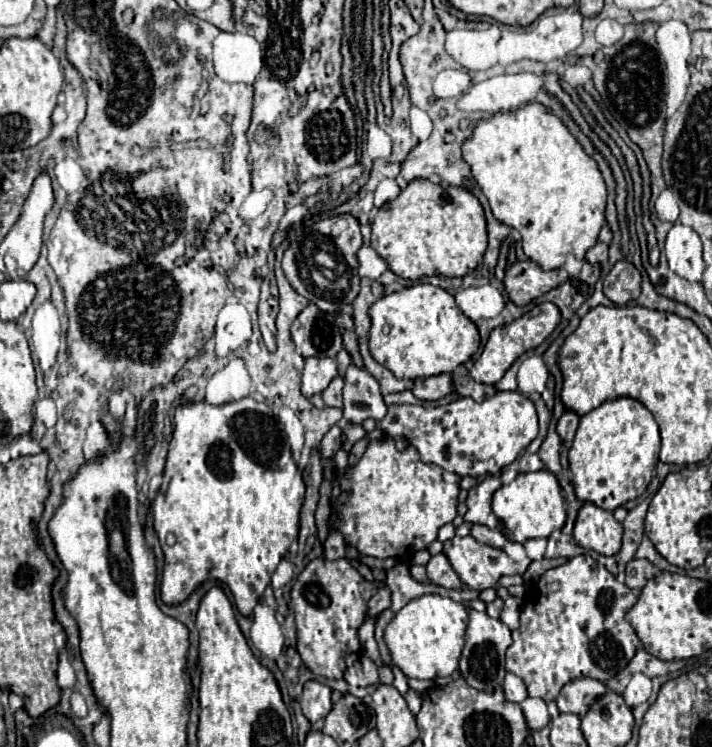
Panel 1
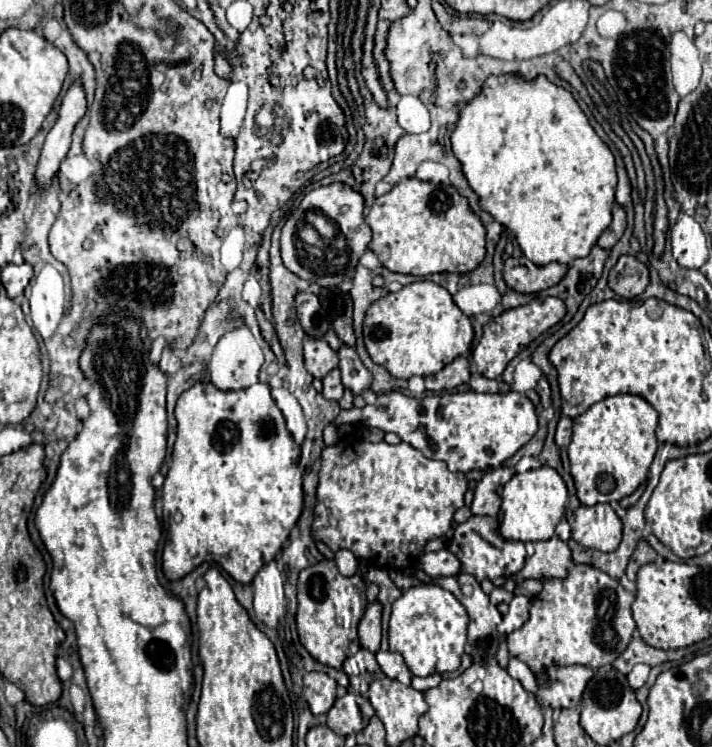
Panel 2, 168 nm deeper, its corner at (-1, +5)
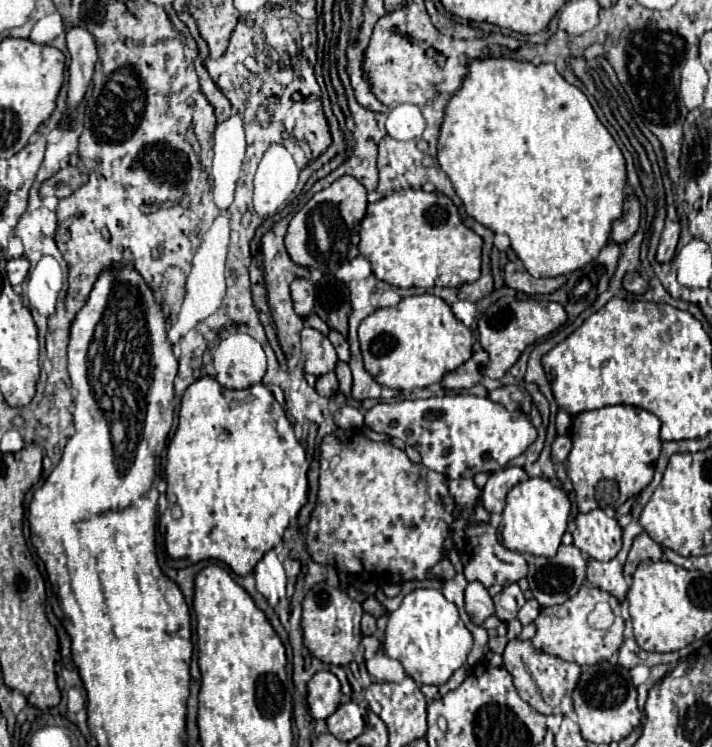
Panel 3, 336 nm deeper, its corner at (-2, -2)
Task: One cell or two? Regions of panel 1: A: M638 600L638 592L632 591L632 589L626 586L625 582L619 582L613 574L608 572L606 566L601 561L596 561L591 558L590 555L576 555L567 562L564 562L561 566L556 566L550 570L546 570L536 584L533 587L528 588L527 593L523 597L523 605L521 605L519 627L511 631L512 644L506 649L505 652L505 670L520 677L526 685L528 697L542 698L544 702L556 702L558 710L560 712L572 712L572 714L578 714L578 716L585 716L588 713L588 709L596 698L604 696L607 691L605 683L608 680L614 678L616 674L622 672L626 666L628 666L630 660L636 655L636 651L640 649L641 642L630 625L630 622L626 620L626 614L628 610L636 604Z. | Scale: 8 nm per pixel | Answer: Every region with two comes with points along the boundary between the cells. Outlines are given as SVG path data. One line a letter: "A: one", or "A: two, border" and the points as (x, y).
A: two, border (604, 683), (591, 677), (578, 677), (570, 681), (558, 693), (555, 700)

